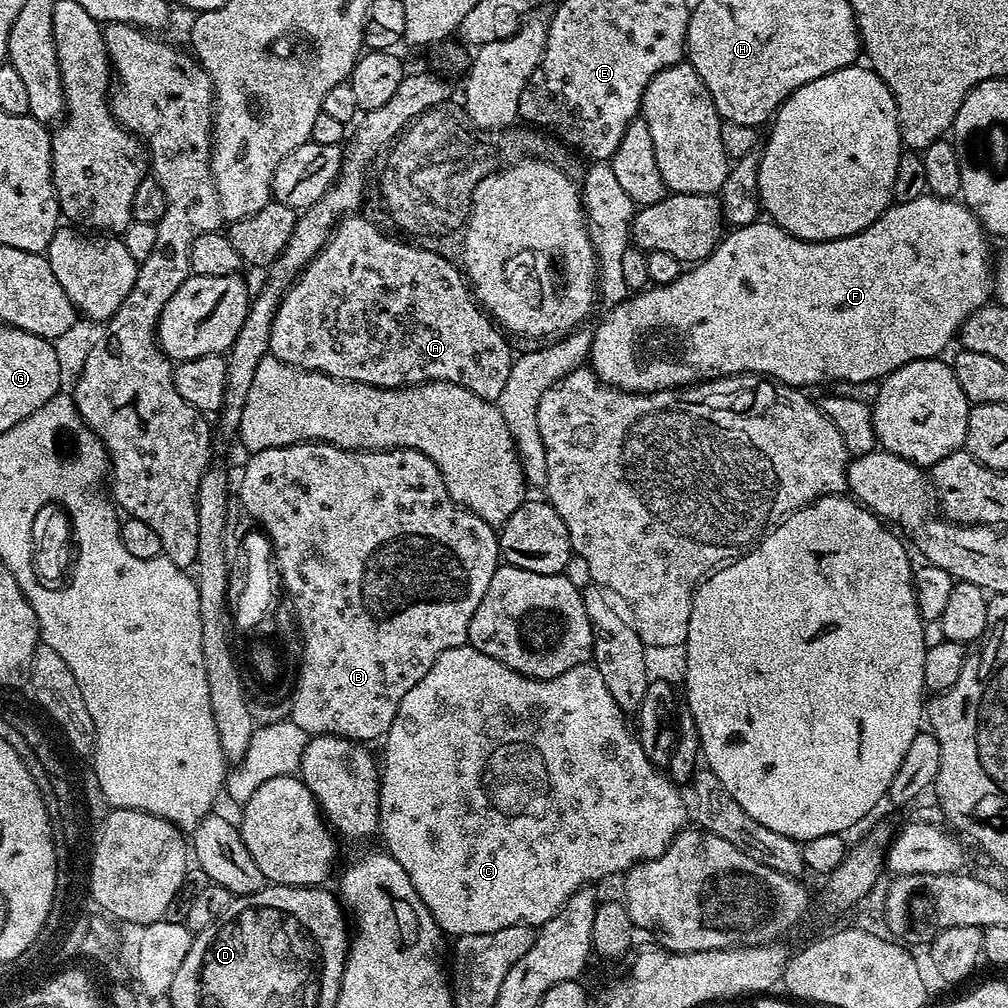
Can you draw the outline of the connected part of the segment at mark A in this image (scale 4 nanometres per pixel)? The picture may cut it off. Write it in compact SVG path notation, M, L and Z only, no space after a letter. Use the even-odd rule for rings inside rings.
M360 214L344 217L322 246L320 253L300 271L300 275L284 291L284 297L270 326L268 350L271 356L307 372L321 372L335 380L349 380L355 384L369 384L379 388L410 388L413 384L428 384L431 380L441 380L462 386L484 400L495 402L502 394L502 386L506 386L506 378L510 378L514 352L509 341L504 341L505 333L493 323L488 312L474 299L469 281L463 272L455 268L446 258L425 248L417 248L415 244L409 244L403 239L393 238L381 231L371 219L363 220L362 217Z

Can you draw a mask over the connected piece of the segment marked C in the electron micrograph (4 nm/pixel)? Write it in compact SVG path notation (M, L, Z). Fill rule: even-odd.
M469 643L438 654L434 666L430 666L430 670L426 670L426 674L422 674L422 682L418 682L418 686L406 690L402 702L398 702L398 710L394 714L394 722L390 726L388 735L383 737L382 740L382 745L384 744L384 760L382 756L378 836L379 839L384 839L385 845L383 844L383 847L388 855L395 858L398 866L402 866L402 870L406 870L406 875L409 876L410 882L414 882L414 890L418 890L418 898L422 898L422 902L430 910L434 922L438 922L441 932L455 938L458 936L469 936L470 934L490 934L494 930L506 930L506 926L518 926L519 924L539 926L545 924L547 920L554 918L554 914L558 914L558 910L562 910L562 906L579 888L595 885L597 883L595 880L604 880L607 876L618 875L617 877L619 877L621 874L627 873L629 868L633 868L642 860L658 858L672 845L672 839L679 832L683 832L689 823L689 805L686 803L685 797L684 800L680 797L681 789L673 784L671 779L657 765L653 764L652 759L644 753L644 748L640 745L637 733L633 729L631 732L628 729L627 722L624 720L627 720L626 713L620 709L618 702L614 702L614 698L610 698L610 690L606 690L606 682L602 682L602 674L598 674L595 663L589 662L574 666L570 670L566 670L566 674L558 674L558 678L535 680L534 678L523 676L514 670L510 670L510 666L502 666L502 662L498 662L494 658L482 654L482 650L474 650Z

